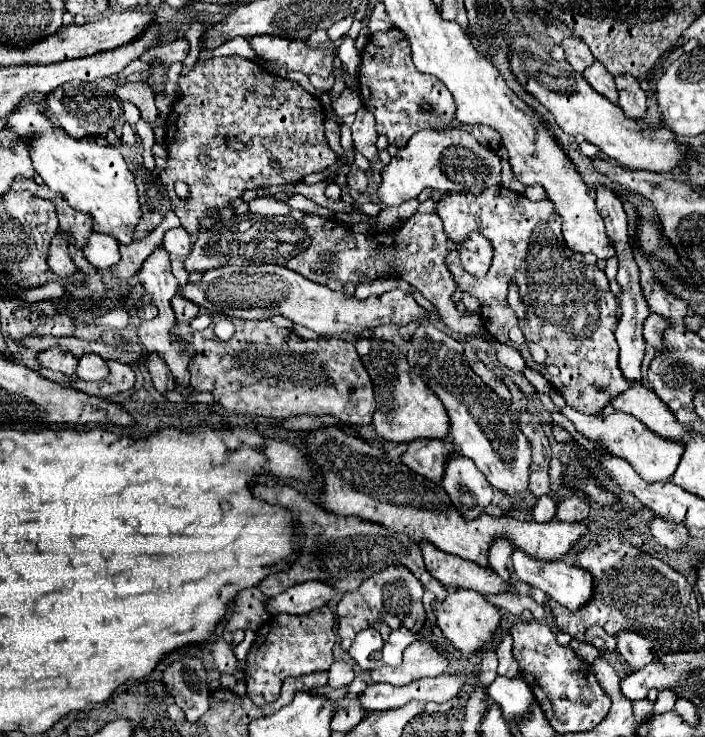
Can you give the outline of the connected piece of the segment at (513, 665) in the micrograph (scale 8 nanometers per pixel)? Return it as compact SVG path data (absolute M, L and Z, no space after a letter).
M505 634L505 636L503 636L503 642L501 642L499 648L497 648L497 673L500 676L513 678L519 674L519 666L517 666L517 662L515 662L515 658L511 656L511 650L513 650L513 636L511 636L511 634Z

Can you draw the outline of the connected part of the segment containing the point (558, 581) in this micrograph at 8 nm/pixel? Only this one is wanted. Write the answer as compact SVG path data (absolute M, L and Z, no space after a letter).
M515 548L513 550L513 574L523 582L541 588L543 592L547 592L547 596L557 600L567 610L579 610L579 606L583 606L583 602L587 602L587 598L591 598L591 576L589 576L589 572L583 568L577 568L573 564L565 564L563 560L543 562L543 560L531 558L529 554L523 554L523 550Z

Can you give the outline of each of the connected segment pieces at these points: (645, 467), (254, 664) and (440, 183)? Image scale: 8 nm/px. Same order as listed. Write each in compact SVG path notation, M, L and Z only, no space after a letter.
M571 406L561 408L561 412L575 424L579 434L583 434L591 442L597 442L601 448L609 450L611 454L621 456L627 462L631 462L635 472L641 478L645 478L647 482L667 482L673 476L673 472L677 470L679 458L683 454L683 442L667 442L667 438L663 440L657 434L651 434L651 430L647 430L637 418L621 414L621 412L613 412L609 416L605 416L605 414L585 416L585 414L579 414L577 410L573 410Z
M329 606L317 608L303 616L279 614L257 630L257 638L245 660L247 696L253 704L263 706L279 696L279 688L287 676L303 676L317 670L329 670L333 664L331 648L337 642L335 616Z
M421 130L413 134L407 146L381 170L383 180L377 188L377 200L381 206L399 206L417 198L427 186L441 192L479 194L485 188L501 184L499 160L501 158L493 150L479 146L479 142L465 130Z

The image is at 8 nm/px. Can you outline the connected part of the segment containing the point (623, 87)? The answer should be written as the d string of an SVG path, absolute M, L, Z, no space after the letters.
M619 74L615 76L615 86L619 90L619 106L623 108L623 112L639 120L645 118L647 94L643 92L639 80L631 78L631 74Z

